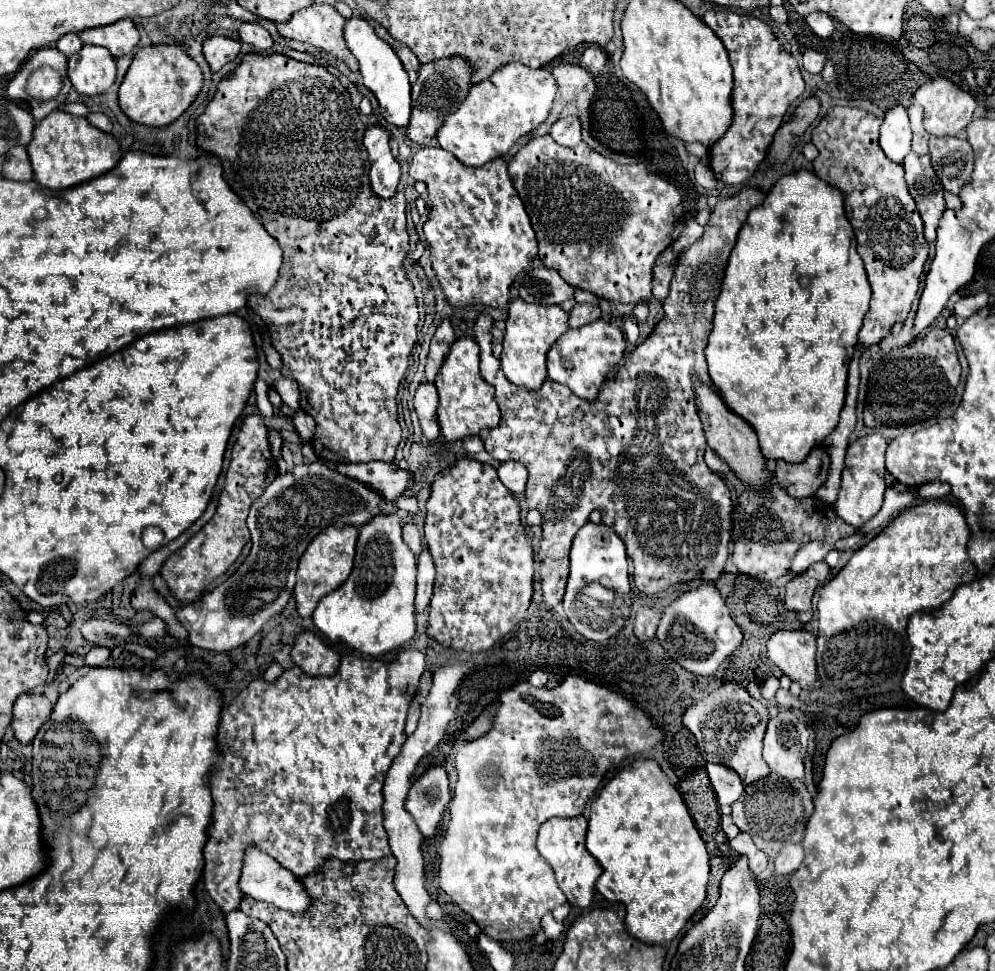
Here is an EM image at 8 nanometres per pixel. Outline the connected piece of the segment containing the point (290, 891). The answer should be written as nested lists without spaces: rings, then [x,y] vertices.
[[[250,847],[244,855],[244,867],[242,867],[242,877],[240,877],[240,889],[244,895],[258,899],[258,901],[266,901],[276,905],[278,909],[290,911],[294,915],[304,915],[308,913],[308,909],[312,907],[312,897],[308,895],[306,887],[302,887],[302,883],[284,867],[280,867],[280,863],[276,859],[272,859],[270,855],[256,851],[256,847]]]

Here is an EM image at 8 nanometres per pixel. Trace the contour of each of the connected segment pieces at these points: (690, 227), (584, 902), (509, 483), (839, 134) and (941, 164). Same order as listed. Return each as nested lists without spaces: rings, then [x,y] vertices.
[[[688,219],[686,221],[686,227],[684,227],[684,231],[682,231],[682,235],[680,235],[680,239],[672,245],[672,251],[676,253],[676,255],[682,255],[684,251],[688,251],[688,247],[690,245],[694,245],[700,237],[702,237],[702,225],[696,221],[696,219]]]
[[[552,817],[548,819],[540,831],[538,831],[538,851],[540,855],[550,863],[550,867],[556,873],[558,887],[566,895],[568,903],[572,907],[590,907],[594,899],[594,883],[602,873],[602,867],[598,861],[588,853],[586,849],[586,817]]]
[[[506,461],[498,467],[498,475],[500,475],[500,481],[518,497],[522,499],[524,497],[524,489],[526,489],[526,477],[528,477],[528,471],[522,463],[516,463],[516,461]]]
[[[832,107],[812,131],[812,143],[820,151],[820,155],[812,161],[814,173],[844,193],[846,217],[854,227],[854,235],[858,241],[858,255],[864,261],[868,281],[872,285],[870,309],[868,309],[868,313],[864,317],[864,325],[858,333],[858,345],[862,345],[864,349],[872,349],[874,345],[878,345],[890,333],[894,323],[906,321],[910,305],[920,287],[920,273],[928,259],[928,243],[924,239],[922,219],[918,215],[914,199],[908,193],[904,169],[902,169],[902,165],[892,163],[880,149],[880,143],[878,143],[880,123],[882,123],[880,117],[876,117],[864,109]]]
[[[930,137],[930,157],[946,191],[958,193],[970,179],[974,153],[964,137]]]

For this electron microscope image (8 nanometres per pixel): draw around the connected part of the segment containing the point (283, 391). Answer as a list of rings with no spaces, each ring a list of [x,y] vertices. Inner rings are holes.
[[[282,377],[282,379],[278,379],[278,381],[274,383],[274,389],[280,393],[282,401],[284,401],[288,407],[298,409],[298,397],[300,397],[300,391],[298,391],[298,383],[296,383],[294,379]]]

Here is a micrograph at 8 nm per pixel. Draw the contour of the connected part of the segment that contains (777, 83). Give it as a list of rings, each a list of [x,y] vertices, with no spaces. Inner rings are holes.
[[[710,9],[702,19],[722,39],[734,67],[734,117],[728,133],[708,149],[708,161],[716,181],[726,185],[742,185],[764,161],[788,105],[804,91],[804,79],[798,63],[782,49],[776,35],[764,21],[750,15],[738,15],[728,9]]]

